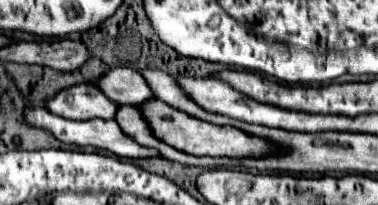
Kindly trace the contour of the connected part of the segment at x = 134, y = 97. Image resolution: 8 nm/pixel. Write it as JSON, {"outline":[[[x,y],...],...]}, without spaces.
{"outline":[[[110,68],[100,78],[92,80],[96,86],[102,86],[102,92],[108,98],[114,98],[118,104],[142,104],[144,100],[152,98],[152,92],[140,72],[132,68]]]}

